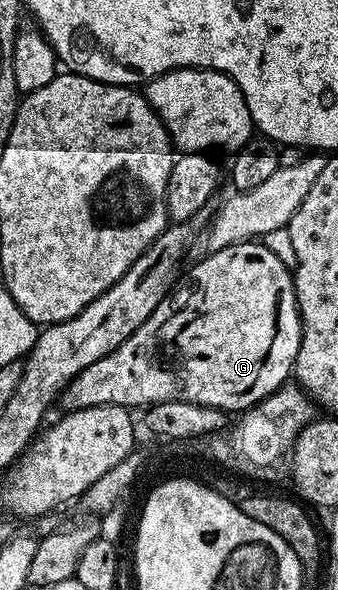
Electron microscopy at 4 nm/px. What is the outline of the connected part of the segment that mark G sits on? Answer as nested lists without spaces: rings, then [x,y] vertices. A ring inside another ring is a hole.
[[[252,240],[235,243],[233,246],[223,247],[205,254],[206,258],[194,268],[186,280],[185,286],[178,285],[176,289],[166,296],[160,304],[147,317],[146,322],[134,332],[129,339],[123,340],[109,355],[103,356],[90,367],[85,367],[69,382],[63,391],[66,411],[82,410],[92,406],[124,406],[134,408],[148,408],[158,402],[192,402],[195,405],[210,406],[213,409],[226,412],[244,412],[259,402],[264,402],[271,394],[278,393],[290,381],[293,365],[299,352],[301,343],[301,313],[297,307],[297,297],[293,291],[293,276],[290,267],[285,266],[275,252],[271,252],[261,240]]]

